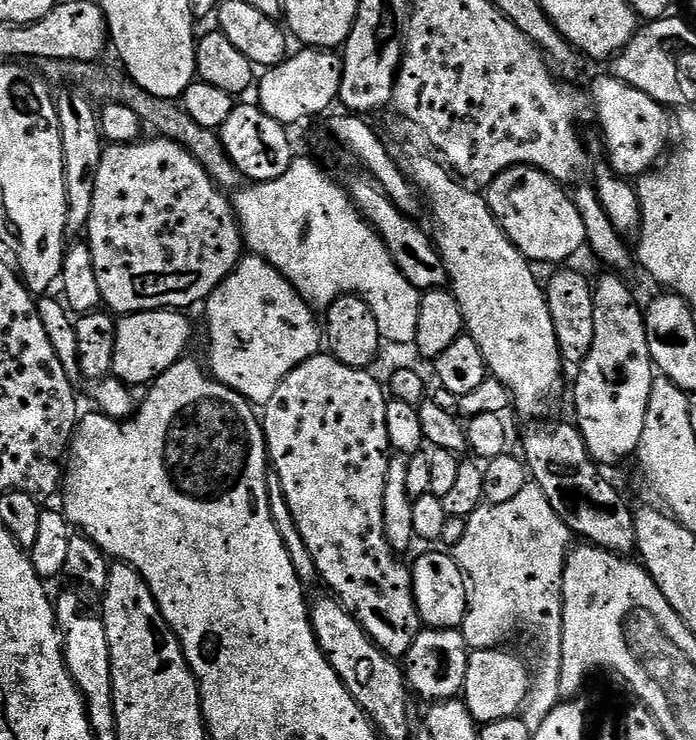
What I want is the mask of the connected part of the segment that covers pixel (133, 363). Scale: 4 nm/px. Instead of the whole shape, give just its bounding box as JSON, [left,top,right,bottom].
[111,310,192,385]

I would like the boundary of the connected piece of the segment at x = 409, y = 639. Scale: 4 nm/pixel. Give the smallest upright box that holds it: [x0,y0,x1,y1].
[262,354,422,658]

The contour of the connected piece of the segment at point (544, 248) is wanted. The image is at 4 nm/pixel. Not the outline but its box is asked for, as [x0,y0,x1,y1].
[486,168,586,266]

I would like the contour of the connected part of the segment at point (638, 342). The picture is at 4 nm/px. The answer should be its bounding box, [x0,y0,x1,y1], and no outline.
[574,274,654,466]

